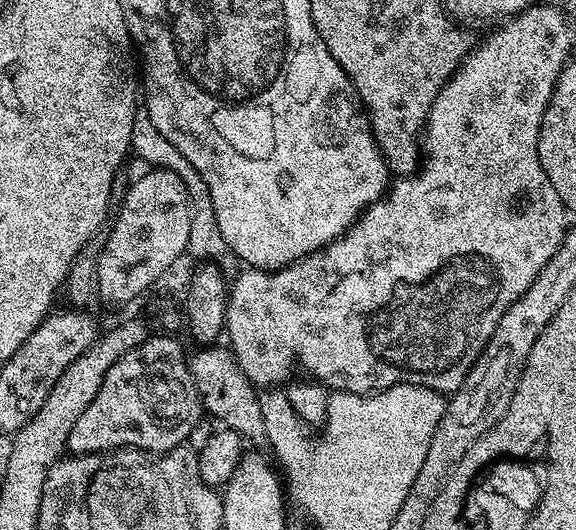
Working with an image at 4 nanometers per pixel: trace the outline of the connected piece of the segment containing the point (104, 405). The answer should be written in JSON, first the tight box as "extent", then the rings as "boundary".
{"extent":[67,334,201,455],"boundary":[[[159,334],[149,336],[137,348],[133,348],[133,352],[125,352],[125,356],[121,356],[121,360],[117,360],[117,364],[113,364],[113,368],[109,368],[109,372],[105,372],[105,376],[101,380],[101,388],[97,392],[97,396],[93,396],[93,404],[89,404],[89,408],[85,408],[85,412],[81,412],[81,420],[77,420],[77,424],[73,428],[73,432],[69,432],[69,440],[67,441],[67,450],[74,455],[81,454],[102,454],[110,451],[111,446],[111,430],[115,430],[115,446],[119,448],[134,448],[144,452],[153,454],[165,454],[176,450],[188,441],[193,426],[201,419],[201,403],[199,393],[195,387],[195,381],[191,375],[191,367],[189,365],[188,351],[183,351],[183,346],[175,338],[170,338],[167,334]]]}

